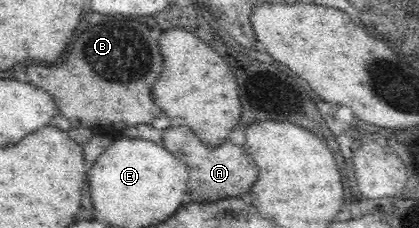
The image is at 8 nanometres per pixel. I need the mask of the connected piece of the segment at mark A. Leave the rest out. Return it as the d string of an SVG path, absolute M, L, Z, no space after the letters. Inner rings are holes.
M172 125L163 130L161 143L188 169L187 193L191 201L208 203L208 201L228 199L228 197L241 197L243 193L249 193L258 179L256 163L248 157L248 153L244 153L242 147L230 143L230 139L226 139L218 147L212 147L204 145L189 127Z

